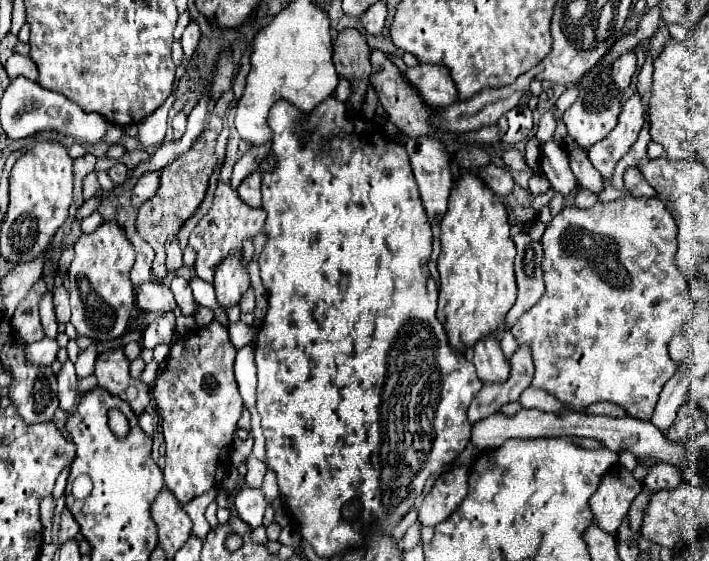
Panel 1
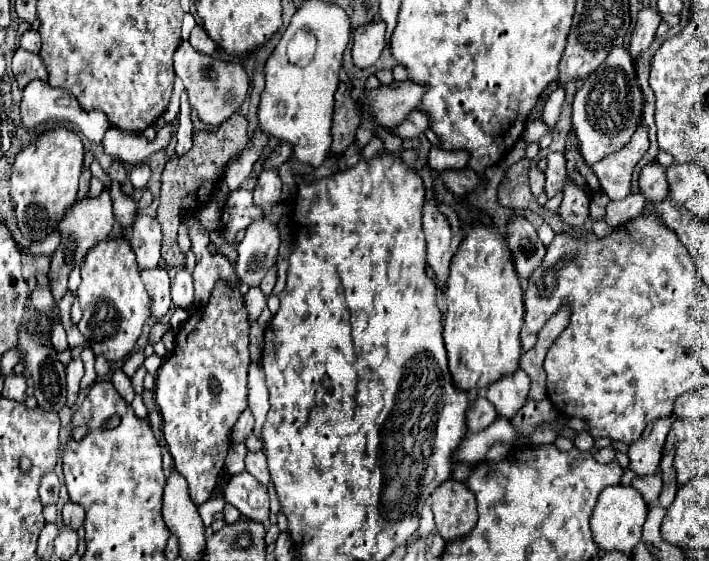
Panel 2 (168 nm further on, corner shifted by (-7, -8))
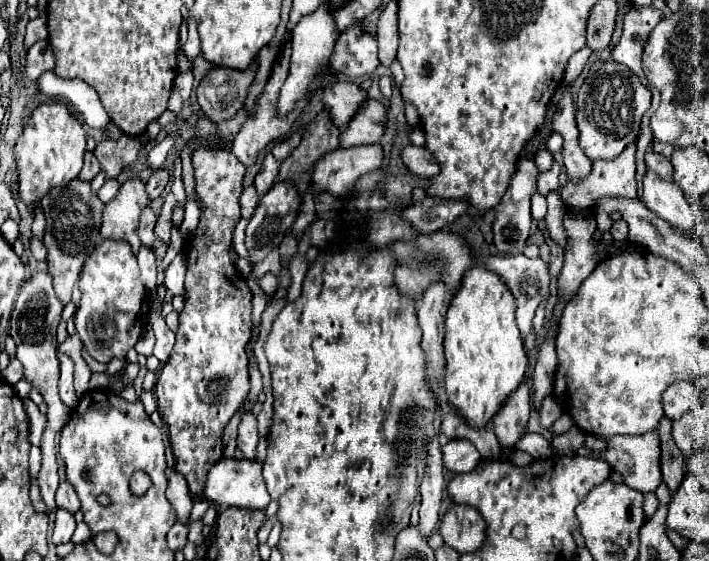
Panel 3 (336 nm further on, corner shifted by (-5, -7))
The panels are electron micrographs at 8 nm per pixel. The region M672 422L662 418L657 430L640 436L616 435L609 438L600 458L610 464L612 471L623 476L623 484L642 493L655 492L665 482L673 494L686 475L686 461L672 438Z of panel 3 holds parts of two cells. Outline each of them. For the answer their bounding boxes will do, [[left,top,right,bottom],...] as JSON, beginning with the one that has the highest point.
[[657,418,686,494],[600,430,663,493]]

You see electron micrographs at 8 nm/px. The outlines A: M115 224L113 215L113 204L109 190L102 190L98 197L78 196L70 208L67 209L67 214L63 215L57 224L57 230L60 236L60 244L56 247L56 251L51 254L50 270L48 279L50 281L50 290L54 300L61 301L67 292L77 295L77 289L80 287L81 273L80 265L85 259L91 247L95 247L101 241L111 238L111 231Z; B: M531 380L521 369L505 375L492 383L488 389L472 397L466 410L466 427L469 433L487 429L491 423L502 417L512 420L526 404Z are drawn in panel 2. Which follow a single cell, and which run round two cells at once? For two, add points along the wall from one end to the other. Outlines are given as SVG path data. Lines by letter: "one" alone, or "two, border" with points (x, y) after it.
A: two, border (80, 263), (68, 275), (66, 285), (68, 291)
B: two, border (479, 394), (492, 405), (497, 416)

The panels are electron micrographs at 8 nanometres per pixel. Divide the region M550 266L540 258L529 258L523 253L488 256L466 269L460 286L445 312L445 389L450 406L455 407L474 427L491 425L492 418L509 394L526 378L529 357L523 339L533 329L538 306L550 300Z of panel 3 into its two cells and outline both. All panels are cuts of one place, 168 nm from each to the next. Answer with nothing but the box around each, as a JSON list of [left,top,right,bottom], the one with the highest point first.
[[481,253,550,338],[443,261,529,427]]

